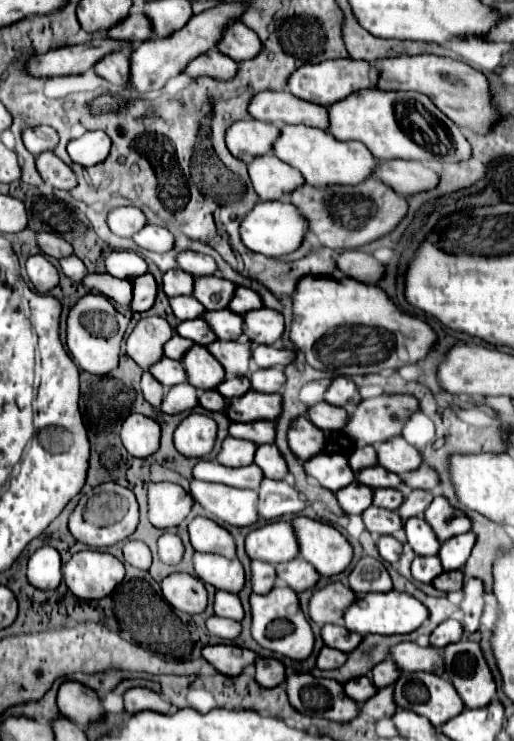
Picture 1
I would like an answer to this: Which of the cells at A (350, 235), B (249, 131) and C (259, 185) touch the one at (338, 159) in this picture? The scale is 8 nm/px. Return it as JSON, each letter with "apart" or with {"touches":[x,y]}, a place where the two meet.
{"A":{"touches":[337,184]},"B":{"touches":[275,139]},"C":{"touches":[288,164]}}

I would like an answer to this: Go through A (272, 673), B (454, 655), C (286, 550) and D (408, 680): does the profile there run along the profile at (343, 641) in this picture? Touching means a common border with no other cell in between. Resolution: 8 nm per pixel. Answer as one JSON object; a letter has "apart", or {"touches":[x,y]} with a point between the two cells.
{"A":"apart","B":"apart","C":"apart","D":"apart"}

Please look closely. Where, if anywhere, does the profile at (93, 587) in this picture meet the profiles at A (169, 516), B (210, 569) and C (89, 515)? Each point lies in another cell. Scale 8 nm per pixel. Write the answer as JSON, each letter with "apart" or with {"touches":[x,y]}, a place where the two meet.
{"A":"apart","B":"apart","C":{"touches":[92,547]}}

